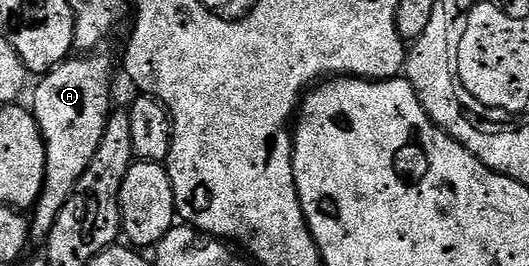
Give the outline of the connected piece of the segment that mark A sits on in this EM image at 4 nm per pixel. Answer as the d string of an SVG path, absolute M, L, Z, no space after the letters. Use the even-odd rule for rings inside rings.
M83 54L80 60L68 58L56 68L51 69L42 77L43 80L35 88L35 105L33 111L35 121L43 132L43 145L45 146L45 178L43 189L38 202L33 206L29 216L31 225L31 240L37 242L46 241L47 235L53 230L53 222L57 222L57 214L69 202L81 174L93 162L93 154L97 154L97 146L103 137L103 131L107 125L107 117L112 111L111 105L111 60L107 56L95 56L99 54Z

